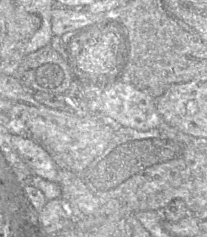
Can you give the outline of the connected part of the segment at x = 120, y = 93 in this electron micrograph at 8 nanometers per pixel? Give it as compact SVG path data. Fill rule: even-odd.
M125 80L115 82L102 90L100 116L105 123L114 127L124 126L140 131L151 130L164 123L156 110L155 100Z

